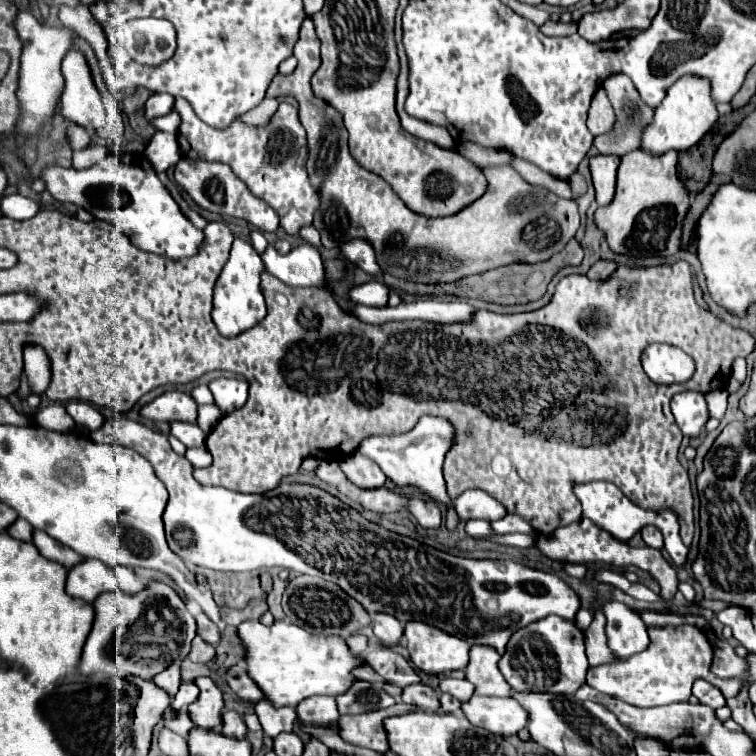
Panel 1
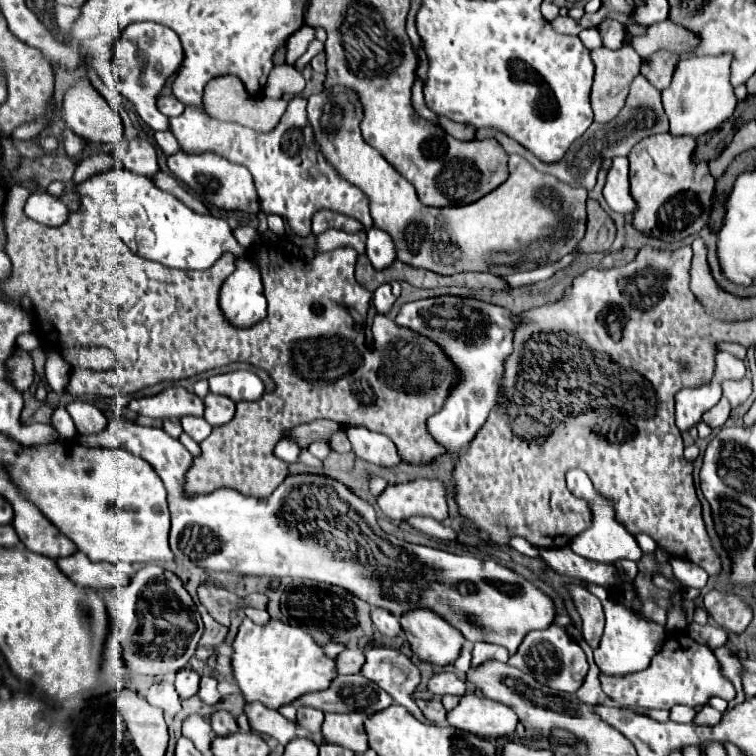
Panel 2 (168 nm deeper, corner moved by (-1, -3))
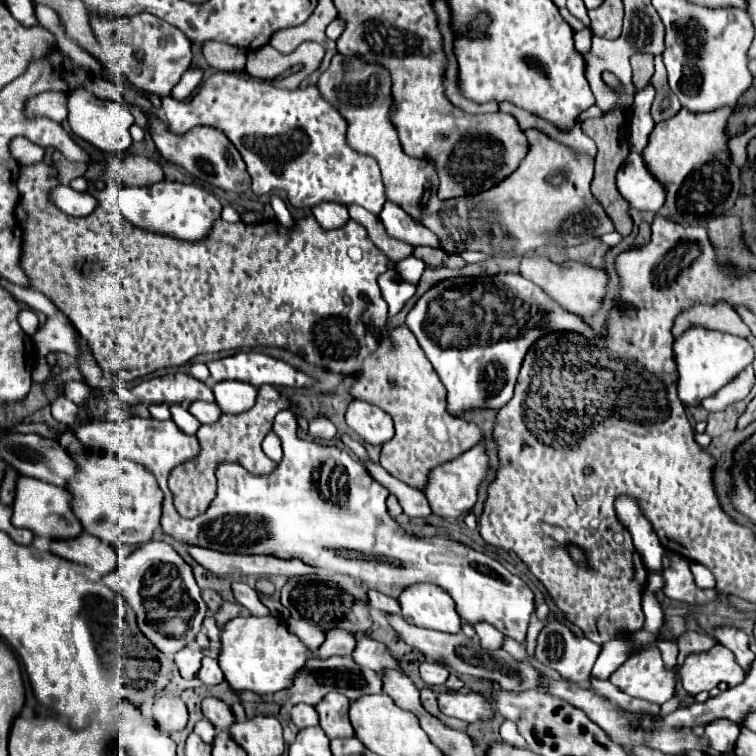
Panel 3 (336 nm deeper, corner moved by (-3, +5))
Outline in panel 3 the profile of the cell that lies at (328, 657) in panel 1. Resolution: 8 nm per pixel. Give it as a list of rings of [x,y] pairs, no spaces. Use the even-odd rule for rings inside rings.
[[[235,617],[223,625],[219,667],[233,689],[249,689],[259,695],[281,691],[291,685],[293,675],[309,657],[313,657],[313,651],[309,651],[299,637],[287,629],[285,621],[279,621],[277,617]]]

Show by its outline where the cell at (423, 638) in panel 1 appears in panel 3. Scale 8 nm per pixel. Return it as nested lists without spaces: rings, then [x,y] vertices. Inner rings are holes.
[[[429,583],[411,585],[401,593],[399,603],[405,621],[411,625],[445,633],[461,631],[461,619],[455,611],[453,599],[437,585]]]

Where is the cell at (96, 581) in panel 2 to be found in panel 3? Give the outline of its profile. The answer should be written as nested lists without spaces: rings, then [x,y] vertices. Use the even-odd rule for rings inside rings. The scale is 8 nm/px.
[[[81,533],[73,539],[55,539],[51,541],[51,553],[95,569],[101,575],[117,569],[117,553],[111,545],[101,543],[97,537],[89,533]]]

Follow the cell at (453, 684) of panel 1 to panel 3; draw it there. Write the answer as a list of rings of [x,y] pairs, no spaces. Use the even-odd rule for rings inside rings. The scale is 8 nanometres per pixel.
[[[433,661],[421,663],[419,673],[421,673],[421,679],[423,679],[427,685],[443,685],[443,683],[447,681],[447,677],[449,677],[445,665],[433,663]]]

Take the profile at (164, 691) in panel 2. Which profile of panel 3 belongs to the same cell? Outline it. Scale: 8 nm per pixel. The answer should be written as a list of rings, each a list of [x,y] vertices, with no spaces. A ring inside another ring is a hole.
[[[161,695],[153,705],[153,719],[161,731],[181,731],[187,725],[187,707],[177,695]]]

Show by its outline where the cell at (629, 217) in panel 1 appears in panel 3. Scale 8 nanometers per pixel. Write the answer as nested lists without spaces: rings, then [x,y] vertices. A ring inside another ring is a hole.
[[[683,107],[671,119],[657,123],[649,137],[649,145],[643,151],[643,159],[649,167],[649,171],[665,185],[665,189],[667,189],[665,207],[669,209],[669,215],[679,223],[693,223],[695,219],[705,221],[705,219],[709,219],[709,213],[711,213],[711,219],[719,217],[719,215],[727,213],[741,195],[741,189],[743,189],[741,169],[737,165],[733,165],[733,161],[729,157],[729,149],[727,149],[727,141],[729,141],[727,139],[727,121],[729,121],[731,113],[733,113],[733,107],[717,109],[713,113],[691,113],[689,109]]]

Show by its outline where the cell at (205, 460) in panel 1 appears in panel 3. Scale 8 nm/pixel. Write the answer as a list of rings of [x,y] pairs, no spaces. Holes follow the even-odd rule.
[[[171,405],[171,419],[177,423],[177,427],[187,433],[187,435],[195,435],[199,429],[199,421],[183,407],[183,405]]]

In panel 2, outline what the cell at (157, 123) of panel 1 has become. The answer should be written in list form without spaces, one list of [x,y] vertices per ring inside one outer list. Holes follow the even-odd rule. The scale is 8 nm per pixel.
[[[133,23],[119,35],[113,55],[113,73],[119,79],[119,91],[123,93],[125,99],[129,99],[135,105],[137,115],[153,131],[169,131],[169,117],[159,113],[155,103],[165,81],[177,71],[181,61],[183,61],[183,49],[179,35],[165,25]]]

